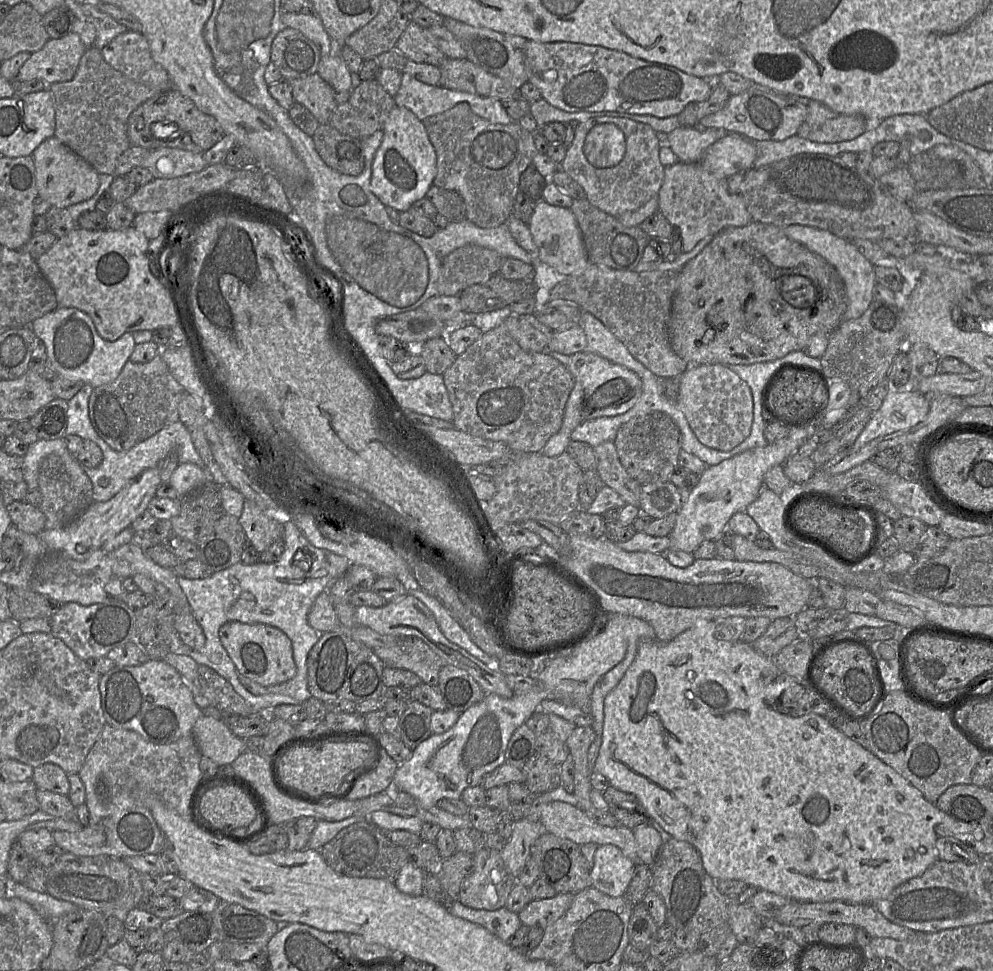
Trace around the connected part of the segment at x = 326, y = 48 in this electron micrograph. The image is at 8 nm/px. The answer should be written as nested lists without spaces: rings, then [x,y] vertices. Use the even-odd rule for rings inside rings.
[[[312,13],[281,14],[281,20],[286,27],[294,28],[313,41],[321,52],[321,56],[330,55],[331,37],[327,33],[320,17]]]

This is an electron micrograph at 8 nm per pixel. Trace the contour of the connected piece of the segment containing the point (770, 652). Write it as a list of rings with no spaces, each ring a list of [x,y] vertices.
[[[795,617],[774,620],[767,631],[752,646],[768,657],[777,656],[787,645],[803,637],[795,624]]]

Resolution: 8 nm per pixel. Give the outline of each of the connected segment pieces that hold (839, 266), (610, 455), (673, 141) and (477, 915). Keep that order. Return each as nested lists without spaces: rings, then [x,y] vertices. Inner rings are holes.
[[[790,225],[783,230],[789,239],[821,256],[838,271],[844,282],[848,297],[848,306],[843,315],[843,321],[859,318],[874,301],[873,289],[877,284],[875,265],[859,252],[851,240],[838,237],[827,230],[803,225]]]
[[[606,441],[594,447],[596,472],[605,486],[617,492],[626,504],[639,508],[641,486],[633,480],[622,466],[615,444]]]
[[[679,127],[668,134],[668,147],[685,164],[699,163],[706,149],[726,136],[725,130],[717,128]]]
[[[454,901],[448,909],[456,916],[481,925],[501,941],[509,943],[510,938],[521,927],[522,923],[518,913],[508,910],[505,906],[493,910],[473,909]]]

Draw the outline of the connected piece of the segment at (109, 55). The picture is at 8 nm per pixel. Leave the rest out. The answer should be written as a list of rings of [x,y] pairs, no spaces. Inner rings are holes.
[[[127,30],[115,37],[109,44],[101,49],[104,60],[115,70],[121,72],[133,81],[139,82],[161,92],[169,90],[169,76],[167,71],[157,64],[150,52],[147,39],[140,32]]]

